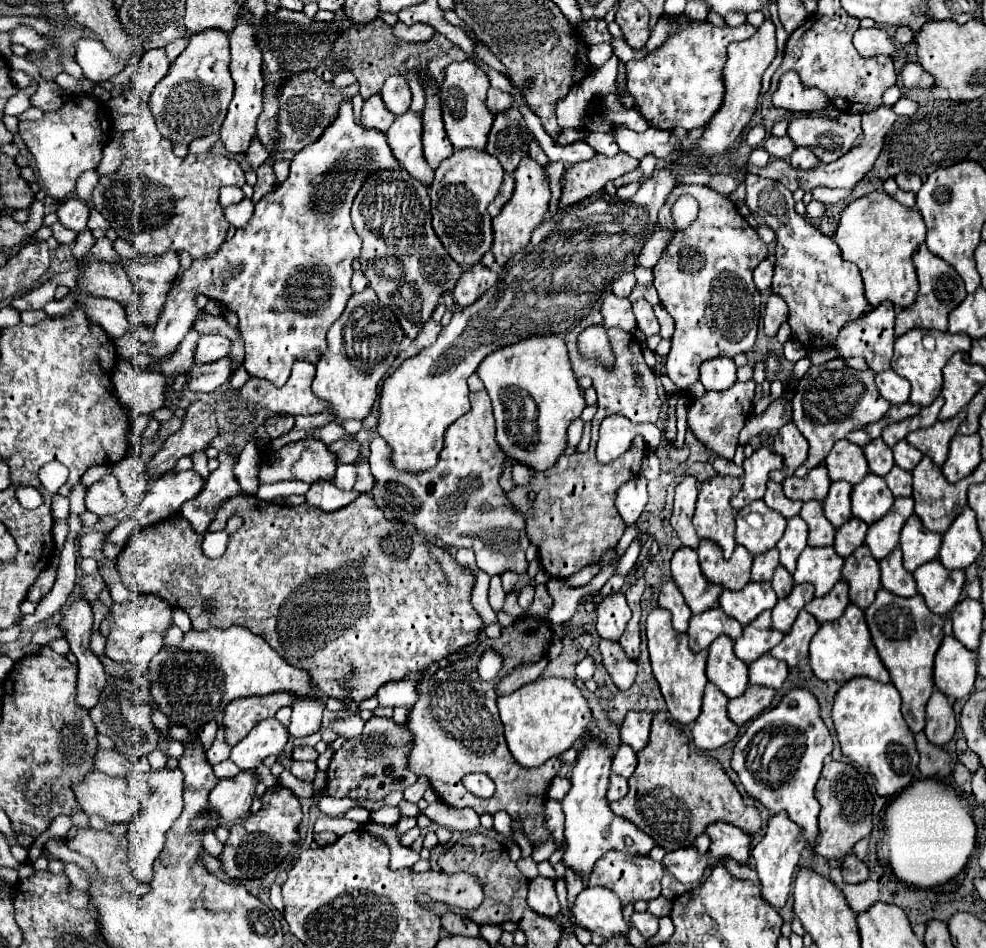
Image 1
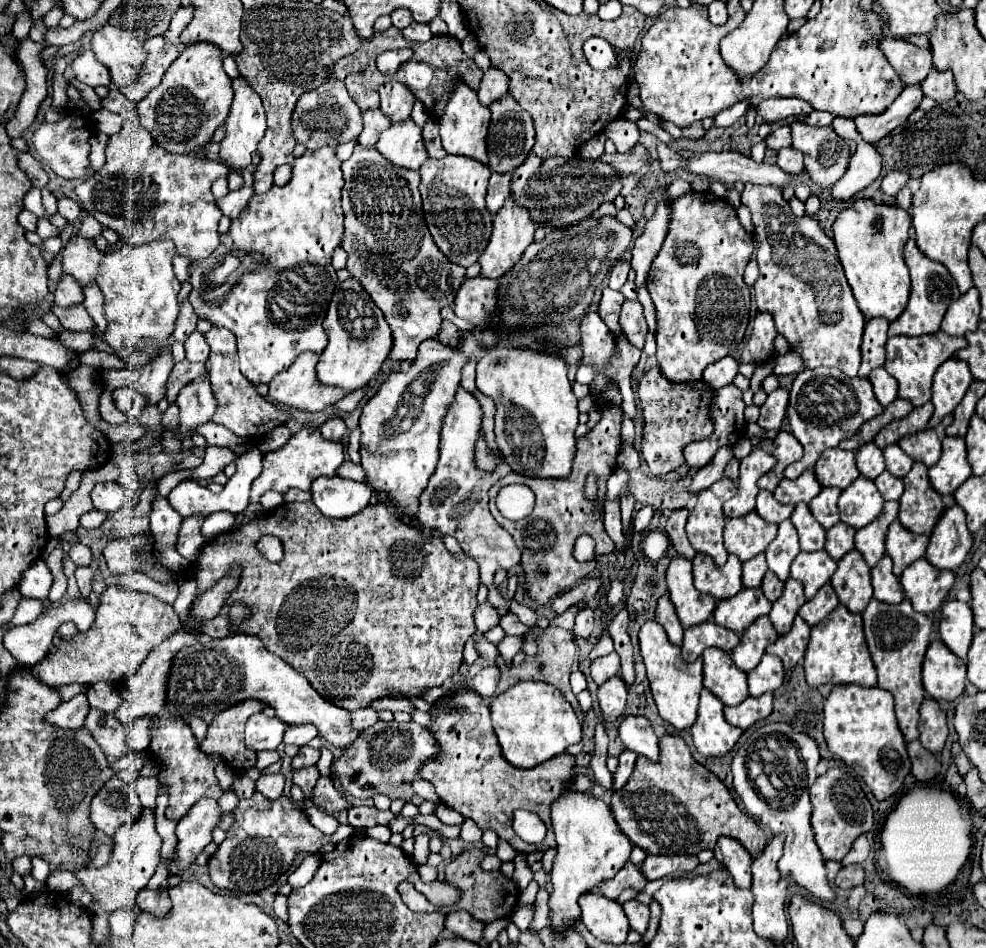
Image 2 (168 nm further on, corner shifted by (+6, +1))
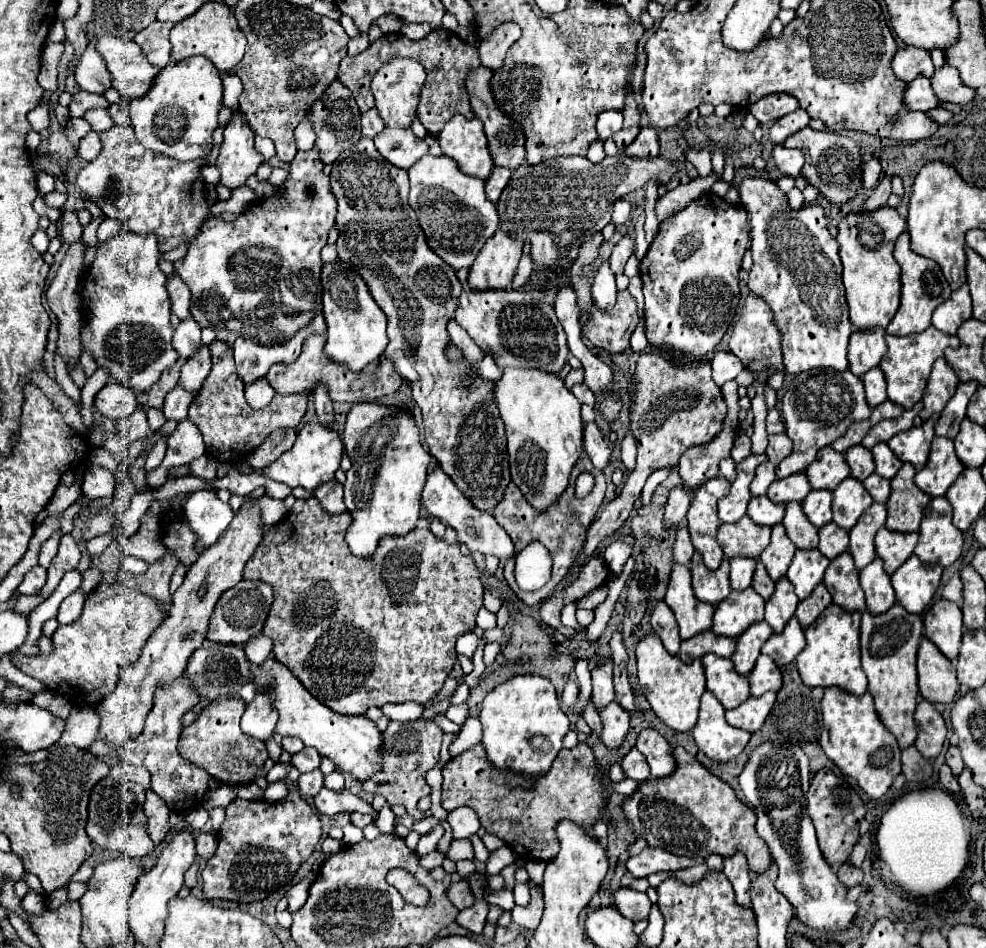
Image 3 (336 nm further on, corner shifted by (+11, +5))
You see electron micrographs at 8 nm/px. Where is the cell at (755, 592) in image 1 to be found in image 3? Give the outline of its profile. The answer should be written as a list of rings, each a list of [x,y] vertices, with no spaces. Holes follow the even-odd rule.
[[[752,589],[732,591],[728,599],[716,605],[712,631],[722,637],[736,639],[742,635],[752,623],[764,619],[764,599]]]

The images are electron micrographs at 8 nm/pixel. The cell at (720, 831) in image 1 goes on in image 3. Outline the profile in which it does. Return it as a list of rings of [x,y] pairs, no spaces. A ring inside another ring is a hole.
[[[734,853],[734,857],[724,859],[724,875],[728,877],[728,881],[734,887],[736,903],[746,907],[746,909],[752,909],[750,907],[750,883],[752,883],[752,877],[750,877],[750,869],[746,865],[746,857],[742,853]]]

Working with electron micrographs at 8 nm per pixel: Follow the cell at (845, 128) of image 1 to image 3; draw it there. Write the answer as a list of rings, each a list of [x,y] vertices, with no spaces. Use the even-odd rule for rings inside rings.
[[[804,127],[802,131],[796,131],[794,135],[790,135],[782,145],[796,147],[804,153],[806,163],[802,167],[802,175],[810,185],[820,189],[822,197],[828,203],[842,205],[858,195],[858,191],[862,187],[862,181],[860,181],[862,179],[862,155],[860,155],[860,147],[856,141],[852,141],[840,133],[814,131],[810,127]]]

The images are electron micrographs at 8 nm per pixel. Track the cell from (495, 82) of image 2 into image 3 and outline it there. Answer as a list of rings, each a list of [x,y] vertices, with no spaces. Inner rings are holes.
[[[512,21],[500,25],[494,29],[494,33],[490,37],[486,37],[480,47],[478,47],[478,53],[480,53],[480,61],[482,65],[490,67],[492,71],[496,71],[504,57],[506,57],[506,51],[510,49],[510,45],[520,39],[520,27]]]

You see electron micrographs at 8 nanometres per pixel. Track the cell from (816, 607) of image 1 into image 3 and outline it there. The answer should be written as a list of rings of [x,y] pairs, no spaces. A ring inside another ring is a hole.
[[[820,583],[820,585],[812,591],[812,595],[810,595],[808,599],[804,599],[804,601],[798,603],[796,619],[800,621],[802,629],[806,629],[808,625],[812,625],[812,623],[818,619],[818,615],[820,615],[830,603],[832,603],[832,595],[830,595],[828,589]]]

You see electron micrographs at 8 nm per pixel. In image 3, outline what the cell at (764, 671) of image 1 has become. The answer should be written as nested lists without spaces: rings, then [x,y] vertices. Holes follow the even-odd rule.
[[[760,655],[758,661],[756,661],[756,667],[754,671],[750,673],[750,693],[754,697],[760,697],[764,695],[766,691],[780,691],[782,687],[782,675],[780,675],[780,669],[778,665],[766,657],[766,655]]]

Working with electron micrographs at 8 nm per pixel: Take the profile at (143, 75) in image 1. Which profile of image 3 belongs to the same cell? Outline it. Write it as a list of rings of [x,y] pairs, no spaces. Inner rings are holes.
[[[154,21],[152,25],[148,25],[146,29],[142,29],[136,35],[136,43],[142,49],[142,53],[158,53],[158,67],[166,67],[170,61],[170,29],[174,27],[174,23],[166,21]]]

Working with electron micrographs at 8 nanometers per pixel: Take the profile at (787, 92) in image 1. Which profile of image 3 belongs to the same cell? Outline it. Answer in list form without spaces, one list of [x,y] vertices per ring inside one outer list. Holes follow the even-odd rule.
[[[774,93],[774,95],[768,95],[760,101],[756,101],[754,105],[750,105],[748,113],[752,113],[760,123],[772,123],[772,121],[784,117],[786,113],[792,113],[794,109],[798,109],[798,101],[792,95]]]

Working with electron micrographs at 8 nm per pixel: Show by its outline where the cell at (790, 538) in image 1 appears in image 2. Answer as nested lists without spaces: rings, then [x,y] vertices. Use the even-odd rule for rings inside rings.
[[[787,519],[779,523],[777,539],[773,539],[765,551],[767,565],[781,581],[785,581],[789,577],[789,567],[797,557],[797,553],[799,553],[799,535],[795,535],[795,527]]]

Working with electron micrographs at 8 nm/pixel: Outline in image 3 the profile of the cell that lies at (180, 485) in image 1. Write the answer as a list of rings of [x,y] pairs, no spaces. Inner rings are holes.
[[[196,491],[184,503],[184,519],[198,535],[198,551],[202,553],[226,531],[234,519],[234,511],[228,503],[222,503],[214,491]]]

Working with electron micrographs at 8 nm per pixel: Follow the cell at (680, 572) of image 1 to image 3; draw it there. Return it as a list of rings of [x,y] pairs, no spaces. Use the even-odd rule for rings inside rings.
[[[674,565],[664,601],[676,615],[682,641],[692,639],[694,635],[708,631],[712,627],[714,607],[710,603],[702,603],[696,599],[690,587],[690,569],[686,565]]]

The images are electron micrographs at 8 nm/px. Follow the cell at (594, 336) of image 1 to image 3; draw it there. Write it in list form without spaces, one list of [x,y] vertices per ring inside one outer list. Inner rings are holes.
[[[608,261],[600,265],[594,283],[592,283],[592,299],[600,309],[612,309],[616,303],[616,283],[614,283],[614,273],[610,271]]]

